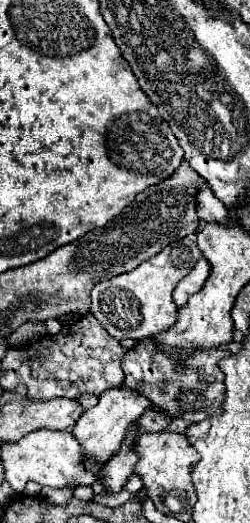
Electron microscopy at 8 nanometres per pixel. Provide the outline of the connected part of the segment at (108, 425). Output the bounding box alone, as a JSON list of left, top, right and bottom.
[72,387,150,463]

